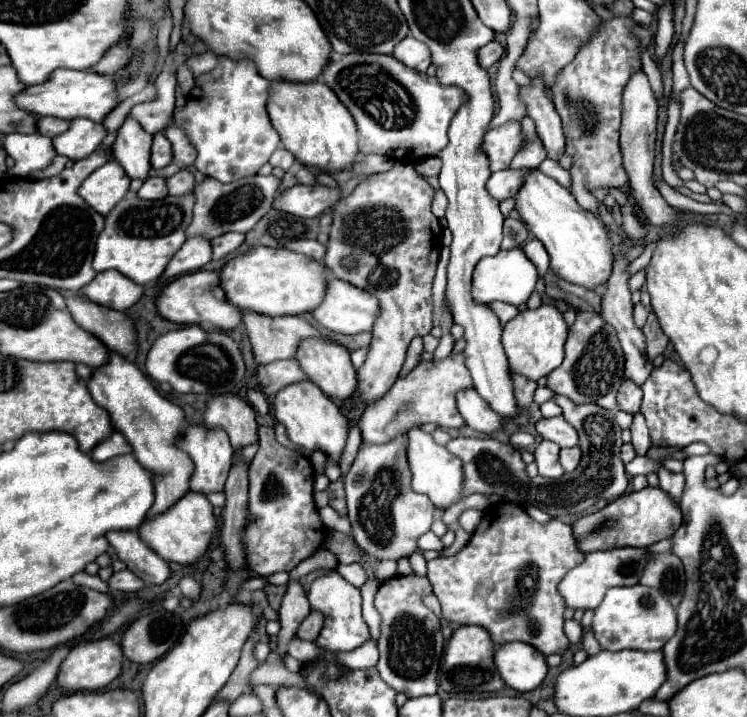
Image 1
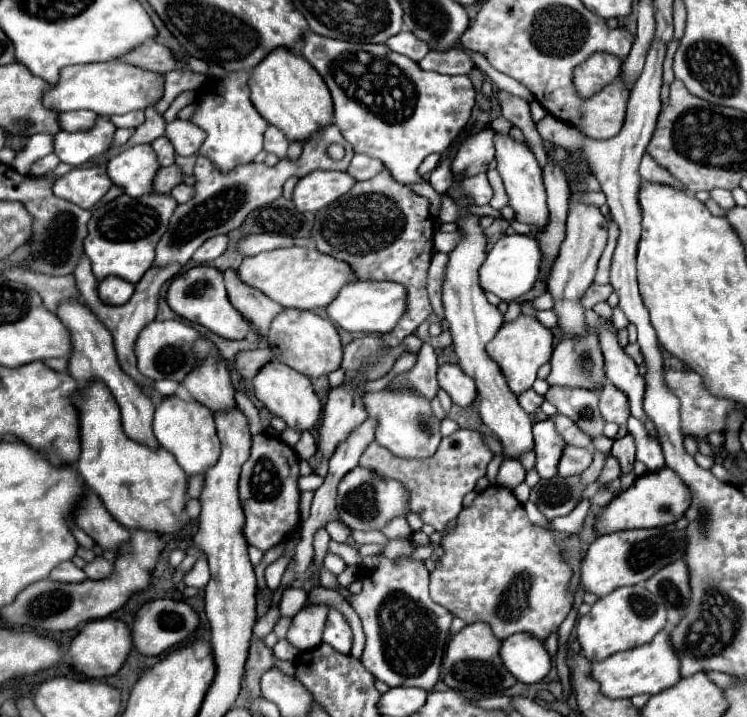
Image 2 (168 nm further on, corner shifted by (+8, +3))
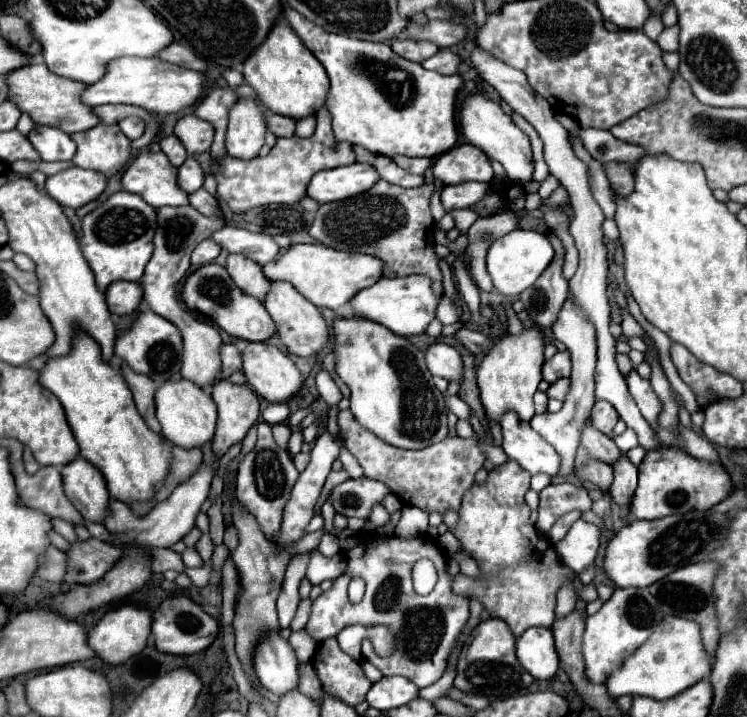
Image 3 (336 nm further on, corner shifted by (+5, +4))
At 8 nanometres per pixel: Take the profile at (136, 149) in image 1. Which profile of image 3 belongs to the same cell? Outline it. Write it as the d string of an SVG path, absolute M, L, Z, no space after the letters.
M139 152L125 168L121 184L127 192L141 194L153 208L189 204L187 194L177 186L177 168L163 152Z

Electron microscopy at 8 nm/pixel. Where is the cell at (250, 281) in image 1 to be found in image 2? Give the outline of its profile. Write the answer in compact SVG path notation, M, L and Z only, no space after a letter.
M286 247L260 253L258 257L248 257L238 267L238 275L248 285L262 289L262 293L270 295L282 307L296 307L296 309L318 309L330 305L338 291L356 281L352 267L344 261L338 261L330 255L320 253L318 249L306 247Z

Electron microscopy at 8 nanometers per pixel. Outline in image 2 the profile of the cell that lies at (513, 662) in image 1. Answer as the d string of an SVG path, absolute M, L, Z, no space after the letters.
M518 633L502 641L500 657L510 673L522 683L538 683L550 673L552 659L544 647L544 641L530 635Z

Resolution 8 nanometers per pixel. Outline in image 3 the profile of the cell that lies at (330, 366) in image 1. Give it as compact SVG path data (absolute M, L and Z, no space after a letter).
M273 282L265 300L265 308L275 322L279 342L287 348L289 354L299 358L315 358L323 348L327 348L331 340L331 328L327 326L323 314L317 306L313 306L307 298L303 298L291 284Z

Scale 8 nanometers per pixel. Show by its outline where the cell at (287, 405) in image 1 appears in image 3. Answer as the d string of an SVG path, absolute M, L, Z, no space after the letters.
M249 342L249 344L243 344L243 374L247 378L247 384L249 388L269 400L269 402L277 402L277 404L283 404L295 396L299 396L301 388L303 388L303 376L299 372L299 368L293 364L293 360L281 352L279 348L267 344L267 342Z

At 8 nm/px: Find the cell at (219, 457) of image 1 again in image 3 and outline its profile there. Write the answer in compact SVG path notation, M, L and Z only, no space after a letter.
M189 380L163 382L155 392L155 406L157 420L161 424L161 436L167 438L171 444L183 450L193 450L213 440L217 426L217 406L207 392L201 392L201 388L189 384Z

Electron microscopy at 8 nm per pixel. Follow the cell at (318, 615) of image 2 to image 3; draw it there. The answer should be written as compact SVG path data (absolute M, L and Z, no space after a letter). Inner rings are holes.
M357 536L357 546L347 554L347 570L339 576L333 586L323 592L311 606L311 616L305 632L321 642L329 636L337 636L337 630L349 624L363 626L387 626L395 638L395 652L381 658L371 642L363 642L363 656L377 666L383 676L405 676L417 688L425 688L437 682L447 666L451 648L469 618L469 600L451 592L451 576L445 572L445 556L441 546L431 538L377 538L377 536ZM427 558L437 568L437 584L431 594L419 596L411 584L411 566L415 560ZM353 578L365 580L365 596L359 604L351 604L347 598L347 586Z

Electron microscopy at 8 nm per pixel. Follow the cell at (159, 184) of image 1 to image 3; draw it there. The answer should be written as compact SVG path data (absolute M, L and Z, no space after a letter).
M187 158L185 164L181 164L177 168L177 184L187 192L195 192L203 186L203 170L201 166L193 160L193 158Z

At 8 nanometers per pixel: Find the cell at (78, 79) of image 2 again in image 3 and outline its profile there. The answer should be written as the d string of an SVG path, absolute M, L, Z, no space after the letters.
M117 58L105 66L105 76L89 84L81 102L85 106L101 106L101 104L131 104L145 108L147 112L157 112L161 116L179 112L187 106L193 106L205 88L203 72L193 72L175 64L167 64L159 58Z

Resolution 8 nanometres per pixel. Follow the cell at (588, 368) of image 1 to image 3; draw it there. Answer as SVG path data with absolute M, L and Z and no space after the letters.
M557 352L551 360L545 360L543 364L543 380L547 380L549 384L553 384L559 378L569 376L571 372L571 364L569 364L569 352Z

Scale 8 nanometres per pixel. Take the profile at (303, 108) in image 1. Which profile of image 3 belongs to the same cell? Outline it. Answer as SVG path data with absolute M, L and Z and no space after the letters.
M283 20L273 26L265 44L261 44L257 52L245 60L243 76L247 84L255 88L261 104L269 112L293 116L293 120L303 120L319 112L321 106L325 106L325 96L329 94L329 78L325 76L325 70Z

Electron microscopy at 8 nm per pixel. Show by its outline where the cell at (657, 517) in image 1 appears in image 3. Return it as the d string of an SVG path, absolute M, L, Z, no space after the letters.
M661 448L647 452L645 460L639 464L641 478L629 506L629 516L635 520L657 520L671 514L685 514L691 510L709 510L711 506L725 500L731 490L731 478L725 468L707 464L703 460L693 460L687 452L677 452L673 448Z

